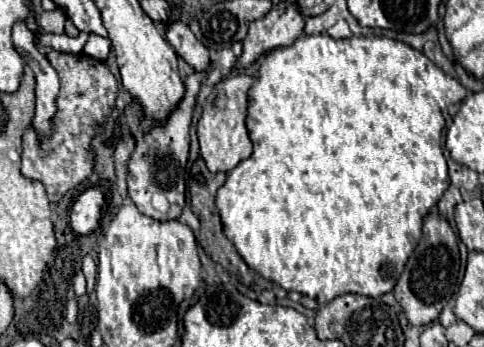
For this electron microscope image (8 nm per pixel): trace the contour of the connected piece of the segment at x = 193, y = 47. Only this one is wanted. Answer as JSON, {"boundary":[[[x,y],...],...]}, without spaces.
{"boundary":[[[181,20],[165,26],[165,38],[175,48],[175,52],[187,64],[191,64],[197,72],[207,70],[211,66],[209,50],[195,38],[195,34],[189,30],[189,26],[183,24]]]}

